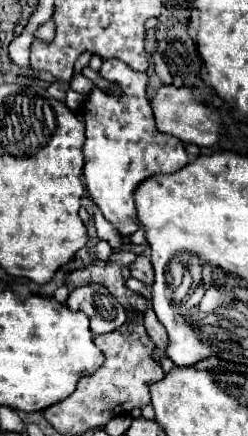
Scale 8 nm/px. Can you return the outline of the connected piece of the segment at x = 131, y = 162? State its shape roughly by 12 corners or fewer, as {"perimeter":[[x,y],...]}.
{"perimeter":[[104,61],[82,109],[84,181],[122,237],[138,183],[188,163],[156,129],[146,73]]}

